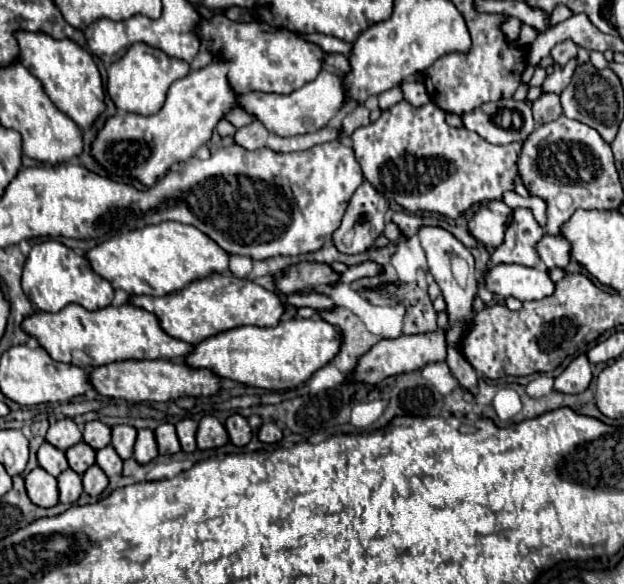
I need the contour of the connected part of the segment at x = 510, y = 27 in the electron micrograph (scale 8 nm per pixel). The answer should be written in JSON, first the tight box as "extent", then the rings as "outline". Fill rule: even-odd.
{"extent":[502,17,520,41],"outline":[[[508,17],[508,19],[506,19],[506,23],[502,25],[502,31],[506,33],[508,41],[514,41],[514,39],[518,37],[518,31],[520,31],[520,21],[518,21],[518,19],[514,19],[514,17]]]}

